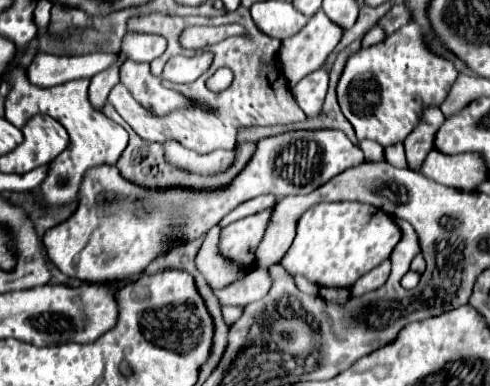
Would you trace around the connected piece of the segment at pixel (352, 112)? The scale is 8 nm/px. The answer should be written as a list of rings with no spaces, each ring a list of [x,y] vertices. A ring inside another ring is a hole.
[[[409,23],[381,43],[361,47],[349,55],[337,83],[337,101],[353,125],[357,139],[371,139],[383,147],[403,141],[419,123],[419,111],[431,103],[443,103],[457,79],[455,65],[431,51],[423,29]]]

